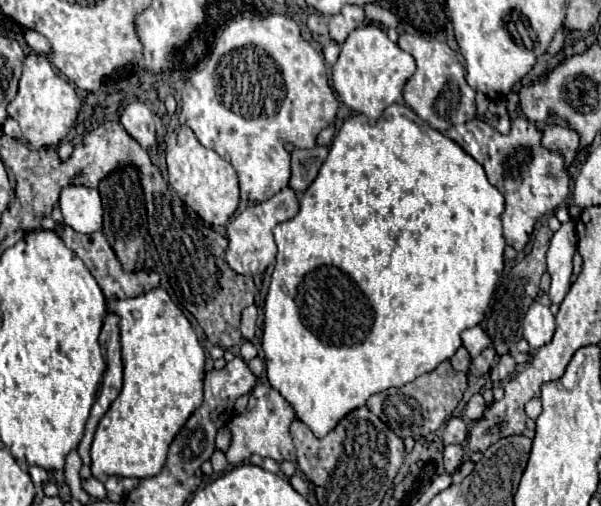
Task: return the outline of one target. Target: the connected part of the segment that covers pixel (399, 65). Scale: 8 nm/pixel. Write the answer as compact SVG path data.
M366 24L356 28L348 40L342 44L340 56L332 66L332 84L340 100L354 112L366 114L370 124L374 124L386 106L402 102L402 86L416 70L414 58L400 50L398 44L390 42L380 26Z

